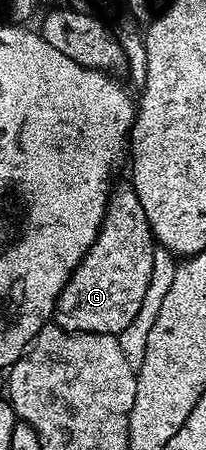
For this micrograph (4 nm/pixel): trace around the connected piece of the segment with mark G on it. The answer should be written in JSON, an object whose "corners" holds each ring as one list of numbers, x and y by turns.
{"corners":[[124,185,111,192,108,205,102,211,102,226,96,234,95,241,84,254,80,264,72,270,72,276,64,282,60,296,56,301,54,312,55,326,64,331,81,331,82,333,102,333,119,336,130,321,142,309,142,297,146,297,146,285,150,285,150,273,154,269,154,253,157,241,152,235,150,221,146,221,146,209,142,209,142,201,138,201,136,191,130,185]]}

